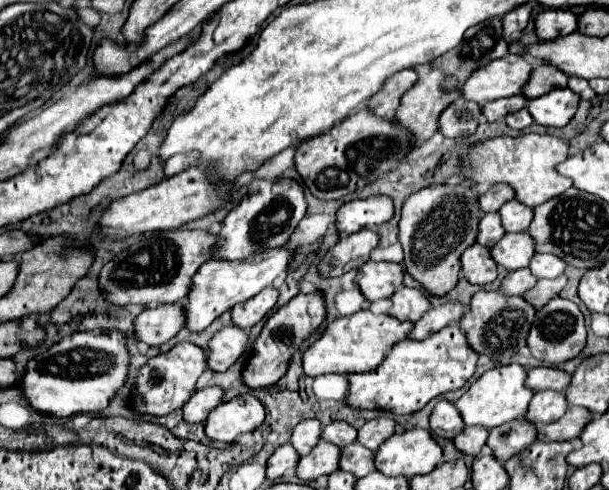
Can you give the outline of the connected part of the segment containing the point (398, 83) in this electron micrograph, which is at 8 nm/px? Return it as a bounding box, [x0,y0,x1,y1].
[366,70,418,118]

